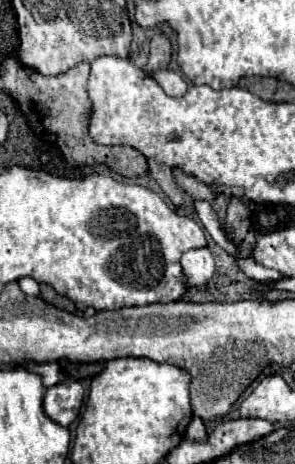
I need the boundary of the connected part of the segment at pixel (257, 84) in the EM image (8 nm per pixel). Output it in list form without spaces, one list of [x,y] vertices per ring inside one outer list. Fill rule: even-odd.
[[[245,78],[245,80],[241,80],[239,86],[255,92],[263,100],[271,100],[273,92],[275,92],[275,84],[277,84],[275,78]]]

